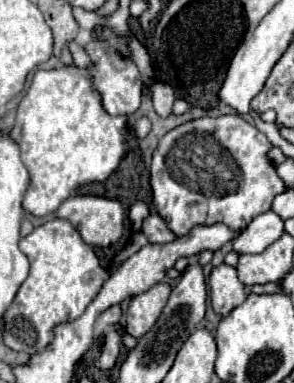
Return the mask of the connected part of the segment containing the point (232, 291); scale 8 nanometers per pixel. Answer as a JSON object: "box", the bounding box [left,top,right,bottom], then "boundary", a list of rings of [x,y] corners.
{"box":[208,263,248,317],"boundary":[[[222,263],[210,273],[208,285],[210,285],[212,309],[222,317],[226,317],[234,307],[242,305],[244,299],[248,297],[244,283],[238,279],[236,267],[226,263]]]}

